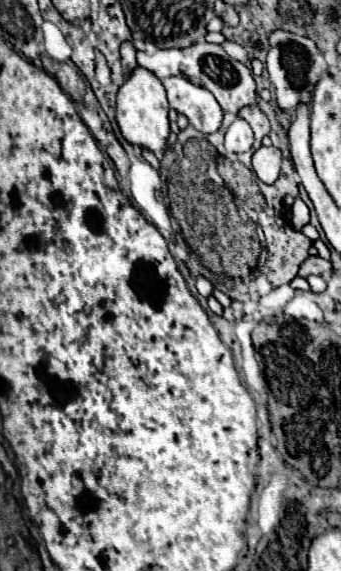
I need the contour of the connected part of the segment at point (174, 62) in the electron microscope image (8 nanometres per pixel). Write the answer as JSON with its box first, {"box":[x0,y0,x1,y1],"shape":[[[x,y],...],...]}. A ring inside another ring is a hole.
{"box":[136,40,257,114],"shape":[[[201,40],[195,46],[189,46],[183,50],[159,50],[153,56],[137,51],[136,56],[137,63],[145,66],[149,72],[153,72],[157,78],[181,74],[181,76],[189,78],[193,84],[203,86],[205,90],[209,90],[215,96],[215,100],[219,102],[223,112],[237,114],[245,106],[257,106],[257,84],[253,80],[251,70],[245,64],[229,58],[227,52],[219,44],[209,44],[209,42]]]}

